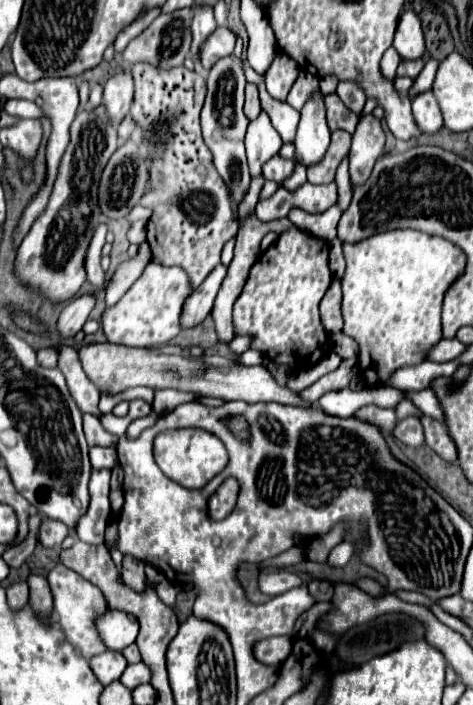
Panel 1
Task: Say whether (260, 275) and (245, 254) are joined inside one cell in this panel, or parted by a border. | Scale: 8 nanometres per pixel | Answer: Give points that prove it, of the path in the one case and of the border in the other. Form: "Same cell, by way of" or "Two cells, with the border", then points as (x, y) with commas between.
Two cells, with the border (237, 336), (233, 332), (233, 306), (235, 300), (242, 293), (244, 285), (248, 280), (249, 272), (258, 260), (261, 252)

